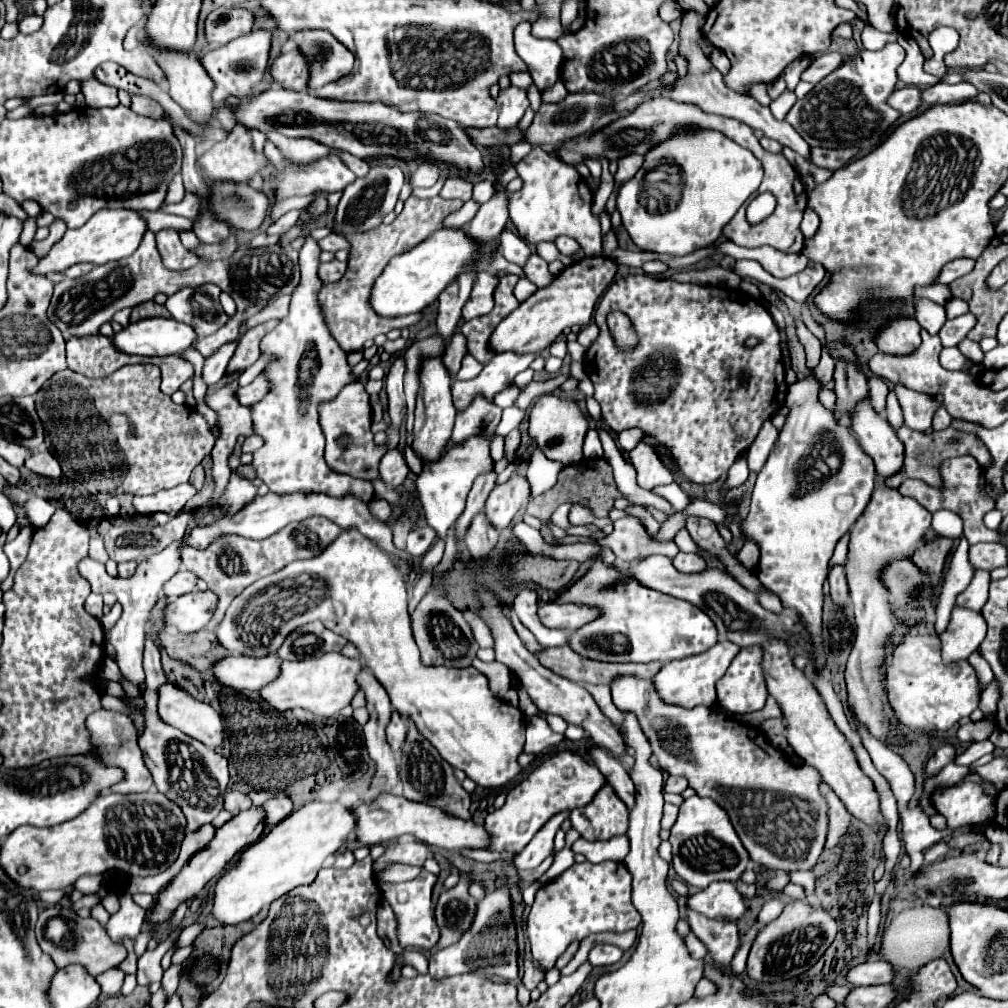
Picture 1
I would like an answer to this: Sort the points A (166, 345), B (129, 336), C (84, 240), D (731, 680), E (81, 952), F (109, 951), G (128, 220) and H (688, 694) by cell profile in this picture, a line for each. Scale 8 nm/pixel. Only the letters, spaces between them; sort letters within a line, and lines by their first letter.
A B
C G
D
E F
H

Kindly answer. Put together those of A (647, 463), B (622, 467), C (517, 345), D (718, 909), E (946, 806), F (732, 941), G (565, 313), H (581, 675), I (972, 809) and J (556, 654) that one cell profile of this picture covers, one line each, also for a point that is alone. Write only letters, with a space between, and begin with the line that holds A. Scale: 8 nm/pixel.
A
B
C G
D
E I
F
H J

